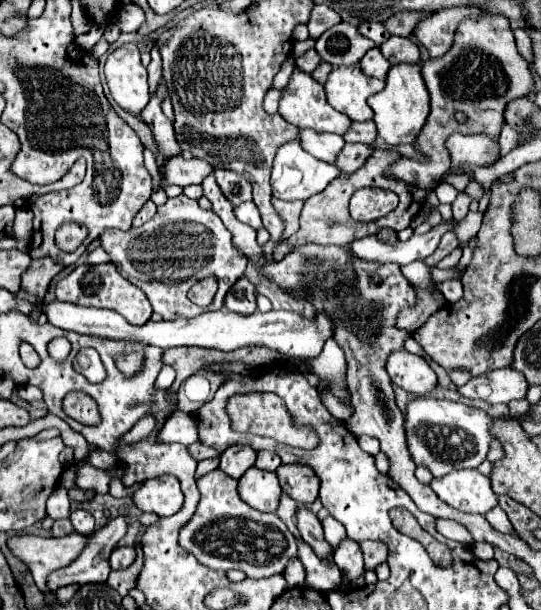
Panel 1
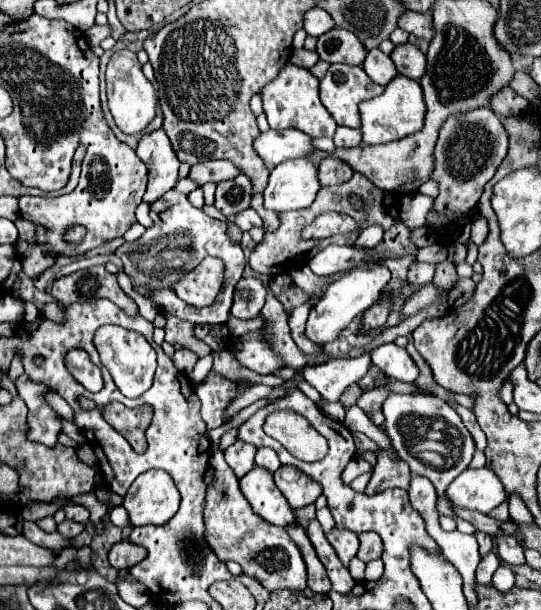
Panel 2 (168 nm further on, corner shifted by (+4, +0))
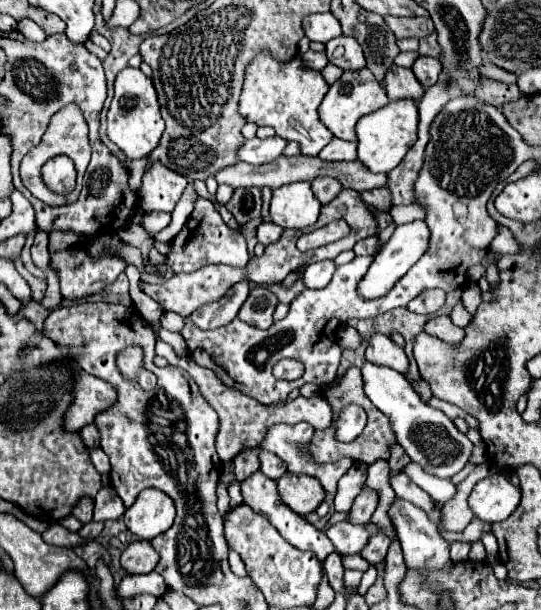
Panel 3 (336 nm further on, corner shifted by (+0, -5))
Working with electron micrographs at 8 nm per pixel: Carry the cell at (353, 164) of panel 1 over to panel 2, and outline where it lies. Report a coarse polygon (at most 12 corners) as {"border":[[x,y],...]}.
{"border":[[335,157],[319,163],[323,187],[345,183],[355,171]]}

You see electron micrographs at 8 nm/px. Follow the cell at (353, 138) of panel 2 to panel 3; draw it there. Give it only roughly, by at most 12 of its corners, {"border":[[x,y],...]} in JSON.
{"border":[[333,138],[319,158],[325,162],[355,160],[355,142]]}

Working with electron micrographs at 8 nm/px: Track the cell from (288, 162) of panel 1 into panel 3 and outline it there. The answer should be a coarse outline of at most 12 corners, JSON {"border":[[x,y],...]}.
{"border":[[309,182],[273,190],[269,216],[281,228],[317,222]]}

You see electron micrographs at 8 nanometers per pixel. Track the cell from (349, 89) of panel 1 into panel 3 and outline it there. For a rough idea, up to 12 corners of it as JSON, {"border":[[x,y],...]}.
{"border":[[345,70],[319,106],[335,138],[389,102],[369,72]]}

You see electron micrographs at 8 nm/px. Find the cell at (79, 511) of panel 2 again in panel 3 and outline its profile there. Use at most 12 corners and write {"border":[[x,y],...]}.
{"border":[[79,500],[71,512],[87,524],[93,518],[93,500]]}

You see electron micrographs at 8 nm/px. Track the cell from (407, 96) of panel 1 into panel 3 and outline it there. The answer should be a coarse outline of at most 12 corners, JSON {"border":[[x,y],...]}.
{"border":[[415,100],[387,102],[357,122],[357,160],[393,170],[417,140]]}

